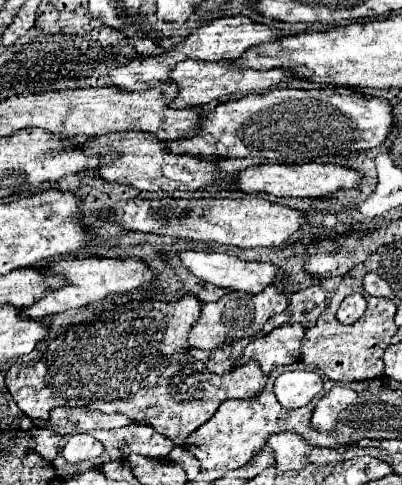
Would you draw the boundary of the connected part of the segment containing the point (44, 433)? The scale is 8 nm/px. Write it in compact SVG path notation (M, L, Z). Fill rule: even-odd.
M34 425L32 429L32 439L34 443L30 445L30 451L38 453L44 461L52 463L58 455L58 445L60 445L60 435L54 433L52 429L48 427L40 427L40 425Z

